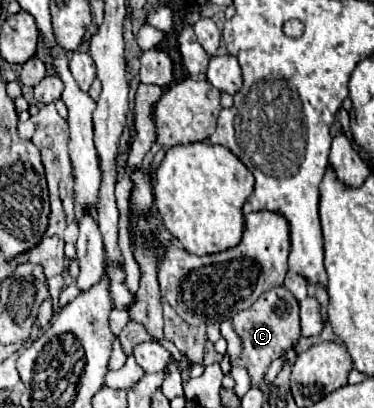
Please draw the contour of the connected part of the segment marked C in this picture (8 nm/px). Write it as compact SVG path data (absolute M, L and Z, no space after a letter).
M274 287L272 291L266 291L264 295L260 295L252 307L236 313L232 317L232 325L242 341L242 353L240 353L238 365L248 369L248 375L252 379L252 387L260 387L264 383L264 375L266 375L268 365L276 357L282 357L288 349L292 349L300 339L298 301L288 289Z

